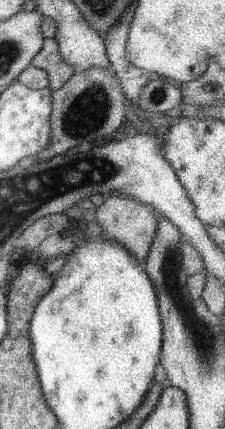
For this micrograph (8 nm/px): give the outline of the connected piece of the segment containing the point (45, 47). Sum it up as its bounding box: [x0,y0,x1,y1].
[29,37,74,92]

